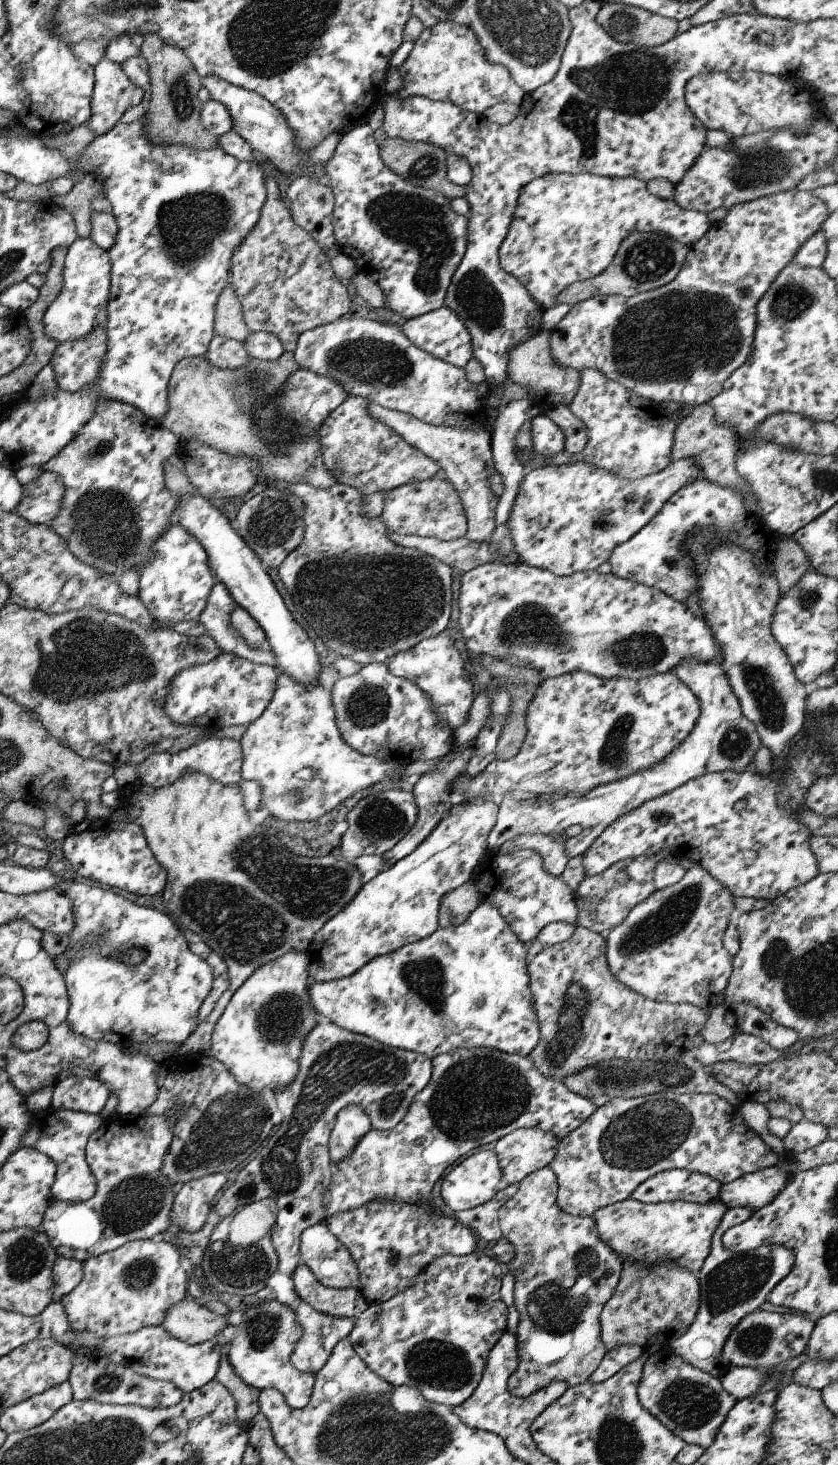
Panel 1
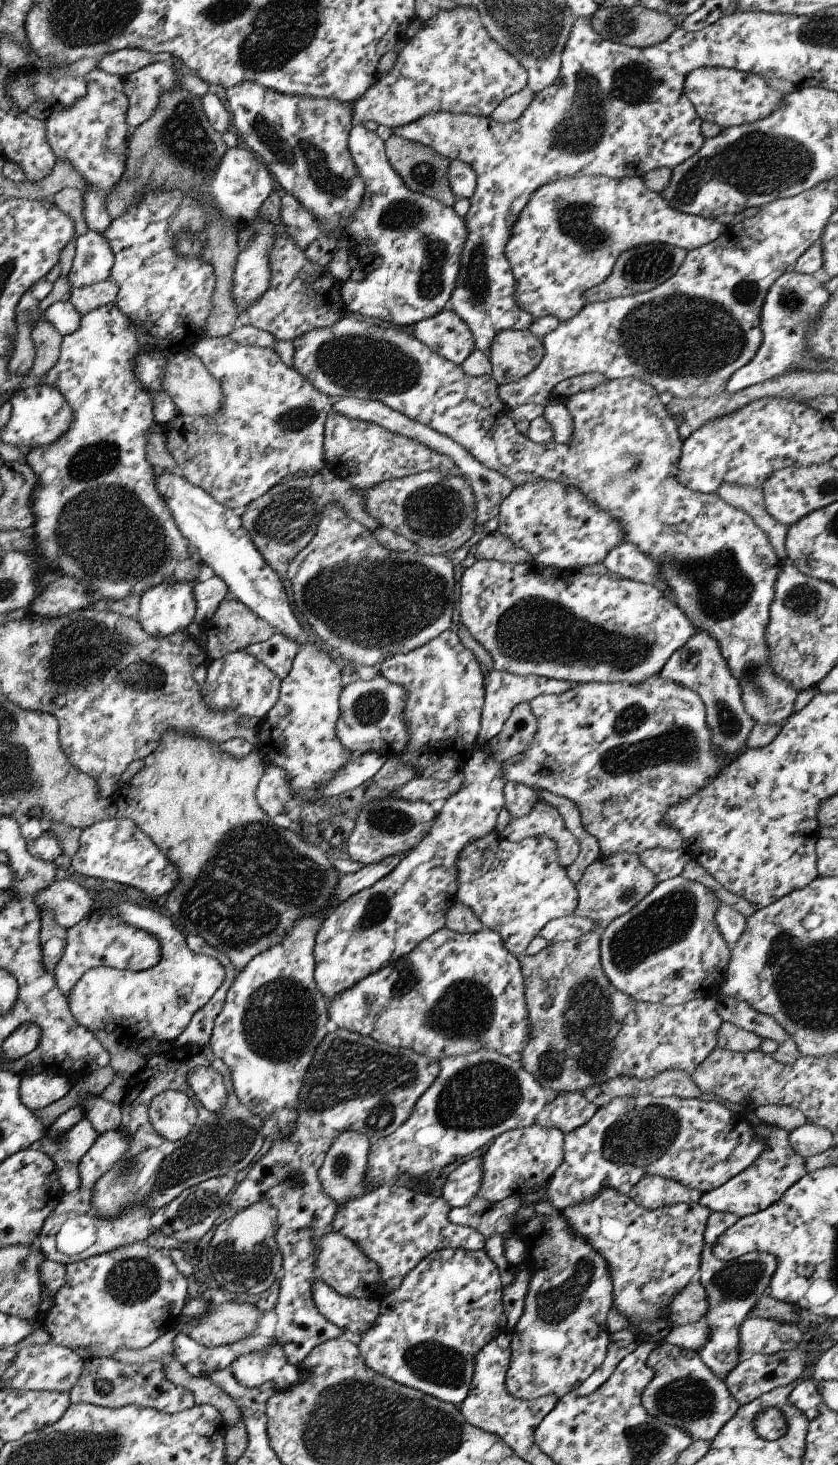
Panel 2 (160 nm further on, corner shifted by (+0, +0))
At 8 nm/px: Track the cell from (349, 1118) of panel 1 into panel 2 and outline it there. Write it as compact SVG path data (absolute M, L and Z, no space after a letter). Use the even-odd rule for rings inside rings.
M347 1130L346 1132L337 1134L337 1138L331 1142L329 1150L325 1152L323 1163L316 1176L321 1180L323 1192L325 1192L329 1198L333 1198L333 1202L337 1204L337 1207L343 1206L343 1204L351 1200L351 1198L363 1196L363 1194L371 1191L369 1184L363 1184L369 1146L370 1143L367 1141L365 1134Z

